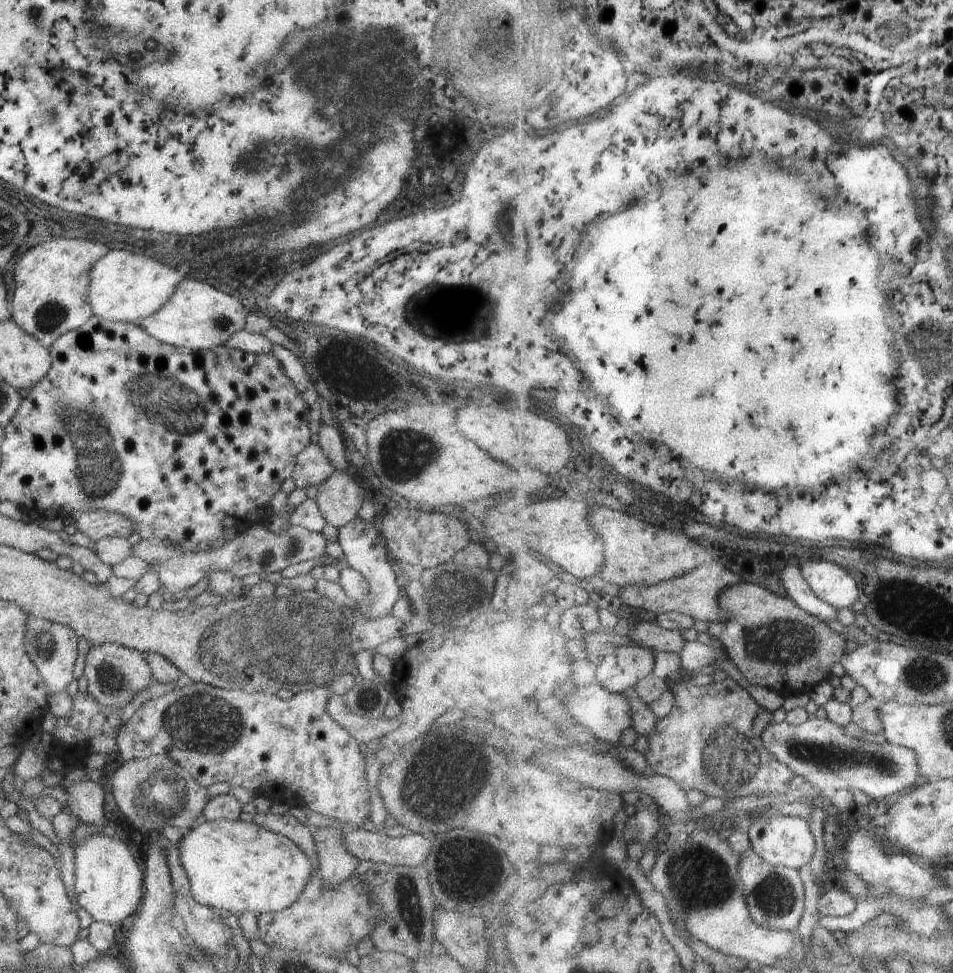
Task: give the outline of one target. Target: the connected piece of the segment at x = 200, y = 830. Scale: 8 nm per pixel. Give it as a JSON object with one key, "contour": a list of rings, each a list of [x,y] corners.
{"contour":[[[216,819],[200,820],[183,832],[184,836],[177,845],[182,868],[190,880],[192,898],[201,905],[220,912],[231,912],[240,917],[244,912],[252,912],[257,917],[260,914],[280,912],[294,904],[306,882],[312,876],[312,864],[308,857],[289,838],[276,834],[266,828],[260,828],[256,823],[246,821]]]}

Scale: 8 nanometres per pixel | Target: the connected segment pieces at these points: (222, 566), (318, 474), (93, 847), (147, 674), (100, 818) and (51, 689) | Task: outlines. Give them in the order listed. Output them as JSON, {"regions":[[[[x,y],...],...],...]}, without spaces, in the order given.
{"regions":[[[[253,523],[246,525],[246,528],[232,540],[228,540],[226,544],[222,544],[220,548],[214,548],[210,552],[186,553],[180,558],[149,563],[138,557],[126,558],[124,562],[113,566],[112,570],[114,576],[130,578],[132,581],[139,580],[148,572],[155,572],[160,578],[160,584],[166,586],[173,595],[180,590],[193,587],[199,580],[212,572],[226,572],[226,574],[232,574],[234,578],[240,578],[247,574],[264,574],[264,572],[272,574],[272,572],[284,570],[292,564],[323,556],[326,554],[325,549],[328,542],[322,533],[310,531],[301,526],[291,525],[287,532],[273,533],[266,530],[261,524]]],[[[310,443],[298,456],[292,473],[292,479],[296,488],[319,486],[332,473],[334,468],[322,448],[317,443]]],[[[96,834],[86,838],[74,850],[74,893],[78,906],[90,913],[94,921],[111,924],[120,930],[136,914],[143,895],[143,873],[130,849],[120,839]]],[[[116,643],[90,646],[85,658],[83,685],[90,696],[104,708],[123,709],[156,675],[141,652]]],[[[94,781],[76,782],[61,786],[68,794],[68,811],[78,816],[81,823],[106,826],[104,814],[104,788]]],[[[26,614],[26,634],[24,634],[24,648],[28,658],[36,665],[44,684],[47,696],[66,690],[74,678],[74,663],[78,658],[77,634],[68,626],[50,620],[42,620],[36,616]]]]}

